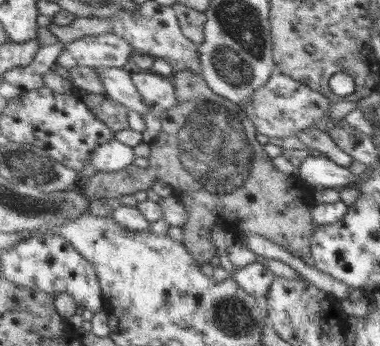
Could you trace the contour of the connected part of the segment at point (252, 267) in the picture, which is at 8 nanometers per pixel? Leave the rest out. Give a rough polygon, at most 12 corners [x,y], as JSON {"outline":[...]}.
{"outline":[[259,262],[234,267],[243,291],[264,300],[275,274]]}

